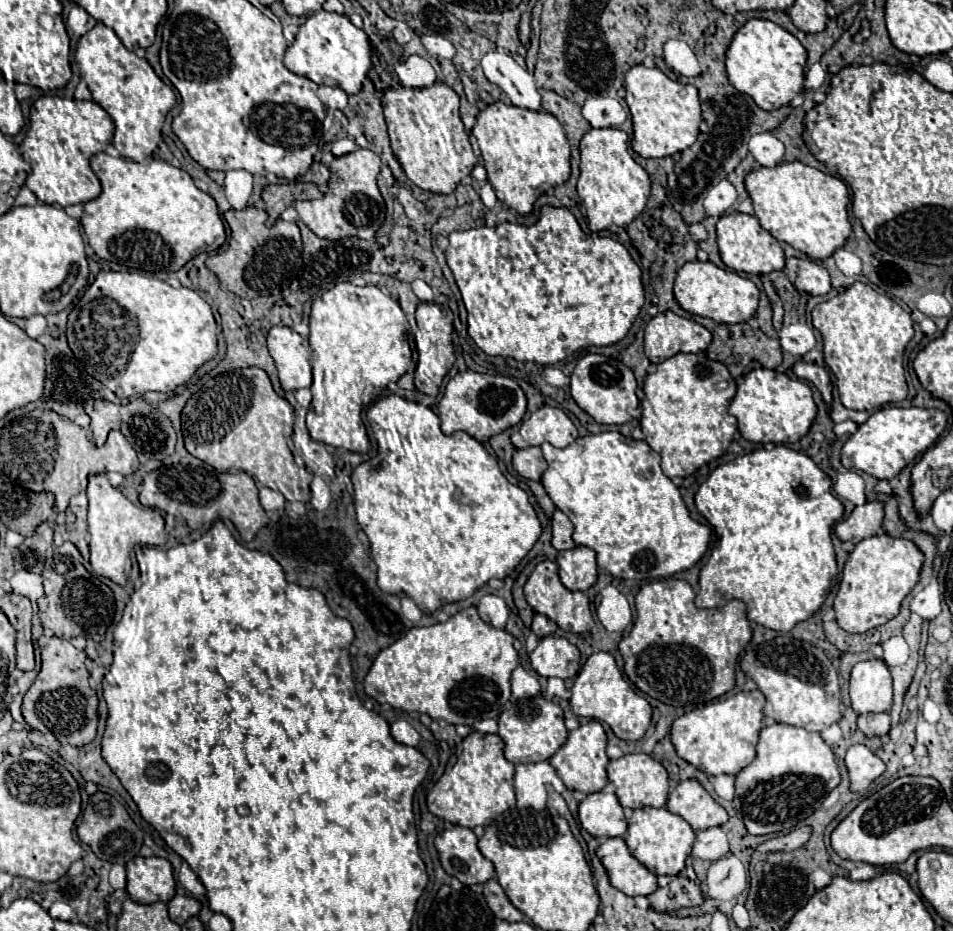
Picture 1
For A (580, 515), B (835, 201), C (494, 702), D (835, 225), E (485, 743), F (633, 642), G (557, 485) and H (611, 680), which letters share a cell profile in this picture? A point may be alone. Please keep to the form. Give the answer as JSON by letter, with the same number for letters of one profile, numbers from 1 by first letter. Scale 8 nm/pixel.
{"A":1,"B":2,"C":3,"D":2,"E":4,"F":5,"G":1,"H":6}

